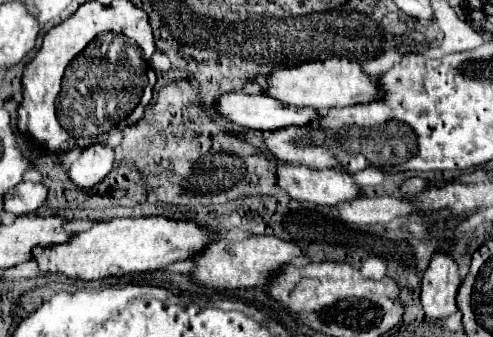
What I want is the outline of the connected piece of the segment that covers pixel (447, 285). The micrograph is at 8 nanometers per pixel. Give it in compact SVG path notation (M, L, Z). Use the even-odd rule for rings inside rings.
M436 252L422 278L420 302L422 302L424 314L434 320L452 316L458 310L456 308L458 288L460 288L458 266L448 254Z

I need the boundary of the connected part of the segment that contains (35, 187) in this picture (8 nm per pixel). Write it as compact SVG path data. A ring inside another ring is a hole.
M20 182L2 196L4 210L10 214L16 214L16 216L34 212L46 200L46 194L48 194L48 188L44 184Z

